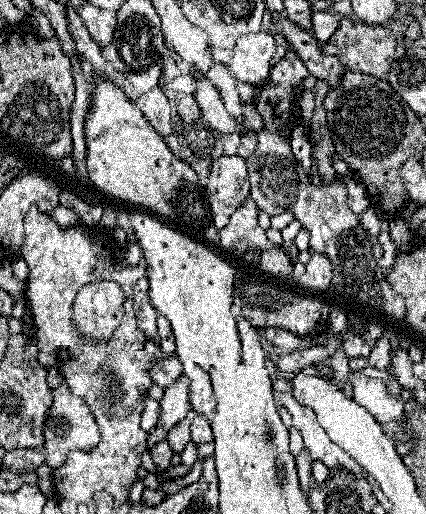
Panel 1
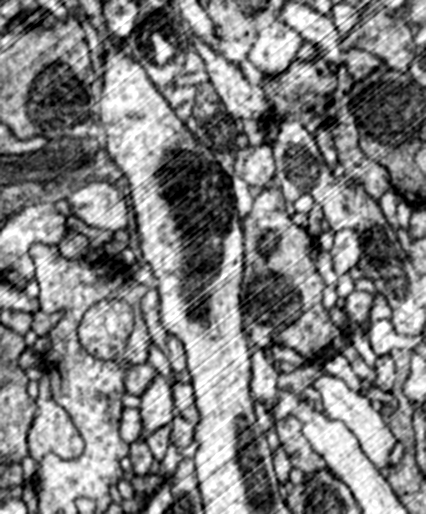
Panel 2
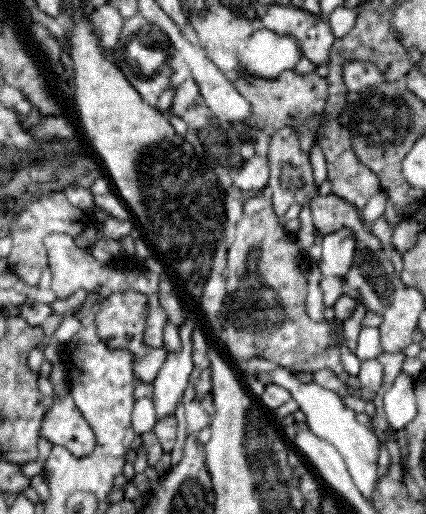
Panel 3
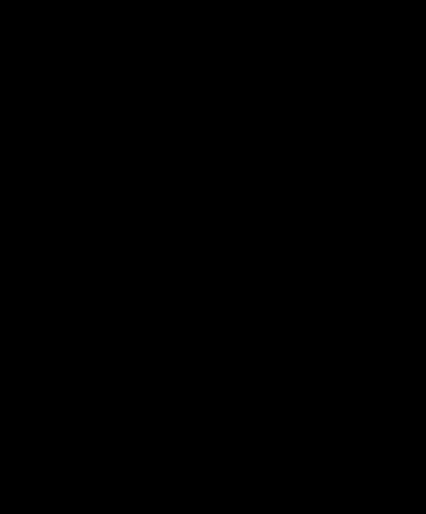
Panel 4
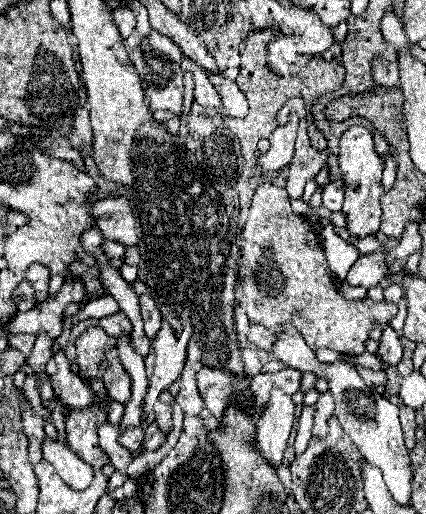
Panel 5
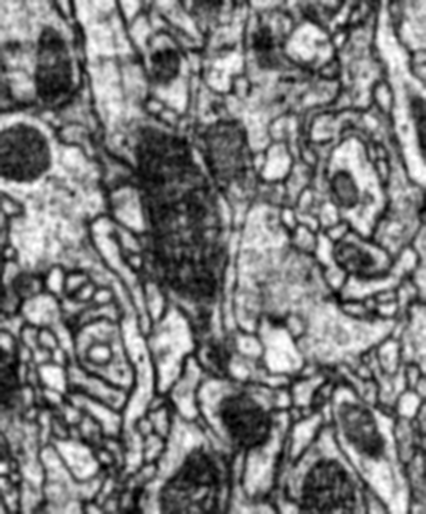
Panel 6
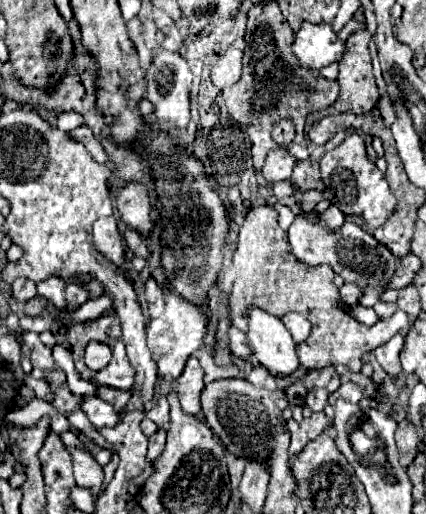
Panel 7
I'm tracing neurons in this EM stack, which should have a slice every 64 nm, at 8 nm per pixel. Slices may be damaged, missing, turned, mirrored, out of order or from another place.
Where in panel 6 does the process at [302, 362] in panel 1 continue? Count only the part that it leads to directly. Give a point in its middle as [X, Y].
[240, 414]

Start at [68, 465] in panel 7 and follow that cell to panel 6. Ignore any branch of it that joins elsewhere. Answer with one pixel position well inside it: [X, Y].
[64, 496]

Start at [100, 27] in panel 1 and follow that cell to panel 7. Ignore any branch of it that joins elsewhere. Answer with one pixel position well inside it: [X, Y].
[130, 5]

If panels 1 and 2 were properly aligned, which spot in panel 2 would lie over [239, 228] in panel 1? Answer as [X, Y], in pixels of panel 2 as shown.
[263, 210]

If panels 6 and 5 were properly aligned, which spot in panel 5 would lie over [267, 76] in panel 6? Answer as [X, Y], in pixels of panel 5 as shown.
[262, 88]

